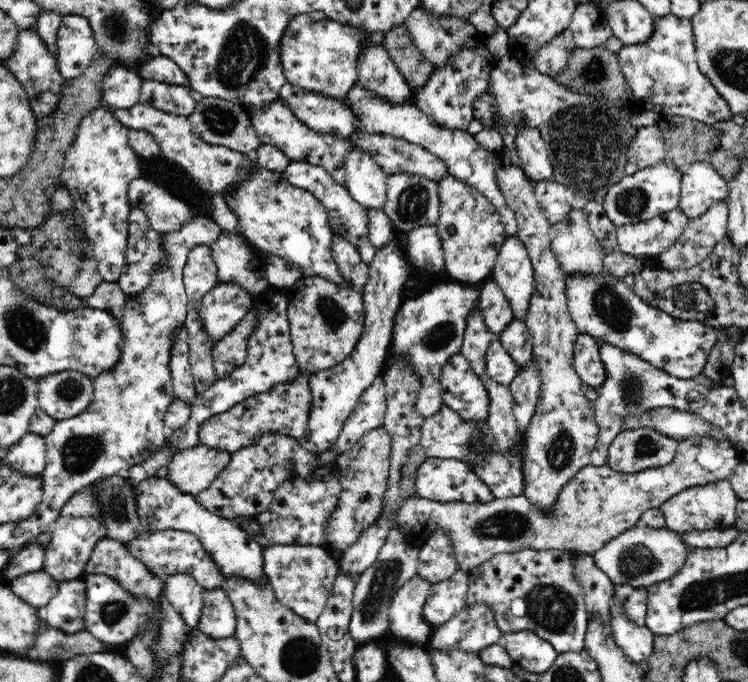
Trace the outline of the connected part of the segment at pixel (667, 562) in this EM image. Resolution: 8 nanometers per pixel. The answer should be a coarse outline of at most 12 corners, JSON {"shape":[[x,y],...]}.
{"shape":[[639,523],[592,557],[614,584],[672,578],[692,547]]}

